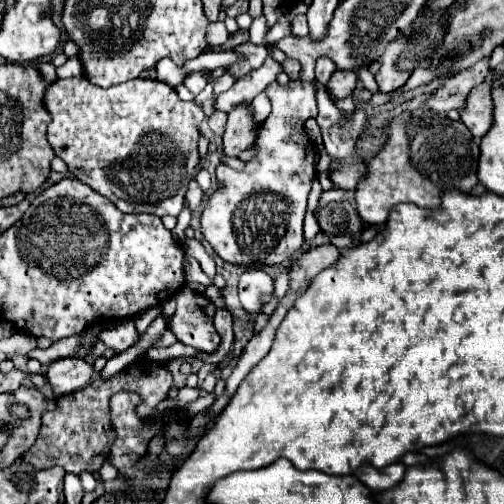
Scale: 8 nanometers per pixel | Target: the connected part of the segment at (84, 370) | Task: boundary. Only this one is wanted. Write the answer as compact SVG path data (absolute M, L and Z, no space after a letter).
M63 358L63 360L51 362L51 366L47 368L47 380L55 396L63 396L79 390L81 386L87 386L91 380L91 374L93 374L93 368L81 358Z

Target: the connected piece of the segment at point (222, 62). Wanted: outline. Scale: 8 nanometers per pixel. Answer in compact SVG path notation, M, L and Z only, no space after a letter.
M225 50L225 52L203 52L199 54L197 58L193 60L185 60L183 62L183 70L187 72L193 72L193 70L201 70L201 68L207 68L207 70L213 70L217 66L227 66L235 60L233 52L231 50Z

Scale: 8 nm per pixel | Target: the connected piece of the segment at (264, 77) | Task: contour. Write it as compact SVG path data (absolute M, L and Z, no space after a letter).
M267 47L268 55L263 62L261 68L253 70L251 74L247 74L245 78L237 80L231 90L223 92L217 100L215 100L215 110L223 110L223 112L231 112L233 108L237 108L239 104L247 104L251 108L253 98L263 92L271 82L275 82L277 74L283 72L283 64L279 64L271 54L270 47Z

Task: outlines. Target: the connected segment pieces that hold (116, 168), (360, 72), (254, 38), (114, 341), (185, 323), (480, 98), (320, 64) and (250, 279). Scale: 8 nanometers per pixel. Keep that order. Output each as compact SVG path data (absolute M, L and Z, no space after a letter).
M83 76L55 80L45 94L45 106L53 116L49 124L49 142L77 180L109 198L121 212L169 214L175 218L181 214L187 184L199 166L199 126L205 120L201 106L181 100L169 84L159 80L137 78L119 86L99 88Z
M361 66L355 72L358 78L366 84L366 87L374 88L374 93L380 93L375 77L370 73L367 66Z
M262 14L260 17L253 20L249 28L250 41L255 44L263 43L267 32L267 22L264 15Z
M123 320L123 322L119 322L119 326L113 328L113 330L103 328L101 332L97 332L97 340L103 340L105 346L109 346L109 348L113 348L113 350L117 350L117 352L123 352L123 350L127 350L129 346L137 344L139 334L137 334L137 330L135 330L133 320Z
M189 286L177 290L175 302L177 310L171 316L169 328L175 332L177 340L211 354L219 346L219 334L213 326L217 310L213 302Z
M489 80L473 88L467 100L467 108L461 112L461 120L473 136L483 138L493 126L493 106L493 86Z
M317 60L317 66L315 66L315 80L323 86L329 84L329 78L331 74L335 72L337 68L333 68L333 62L331 60Z
M247 270L239 278L241 306L251 314L261 312L263 306L265 306L265 302L261 298L263 296L273 296L273 292L275 292L273 278L269 274L265 274L263 270Z

